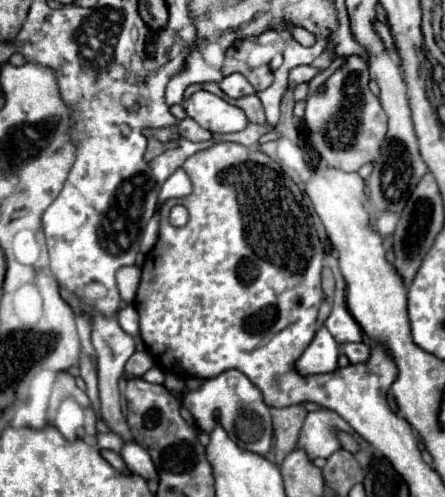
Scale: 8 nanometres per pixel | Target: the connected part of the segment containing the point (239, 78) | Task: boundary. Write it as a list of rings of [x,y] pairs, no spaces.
[[[233,73],[233,75],[223,77],[223,81],[219,83],[219,87],[231,99],[239,99],[239,97],[245,97],[245,95],[253,95],[255,93],[253,85],[241,73]]]

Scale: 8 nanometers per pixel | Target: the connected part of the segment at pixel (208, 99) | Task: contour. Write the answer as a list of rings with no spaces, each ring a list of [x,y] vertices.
[[[203,89],[187,99],[185,111],[191,119],[195,119],[203,129],[211,133],[243,131],[249,123],[241,107]]]

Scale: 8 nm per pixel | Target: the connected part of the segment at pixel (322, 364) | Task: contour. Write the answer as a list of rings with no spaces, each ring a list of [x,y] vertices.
[[[321,327],[311,345],[303,351],[299,361],[295,363],[295,367],[301,375],[329,373],[337,369],[337,359],[339,359],[339,345],[333,339],[333,335],[325,327]]]

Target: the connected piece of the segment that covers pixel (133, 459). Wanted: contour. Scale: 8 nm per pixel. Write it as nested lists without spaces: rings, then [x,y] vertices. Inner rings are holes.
[[[127,441],[127,443],[123,445],[121,457],[123,457],[123,461],[127,463],[127,467],[129,467],[131,473],[143,477],[145,481],[151,481],[151,479],[159,481],[157,471],[155,471],[155,465],[153,465],[149,453],[147,453],[141,445],[137,445],[135,441]]]

